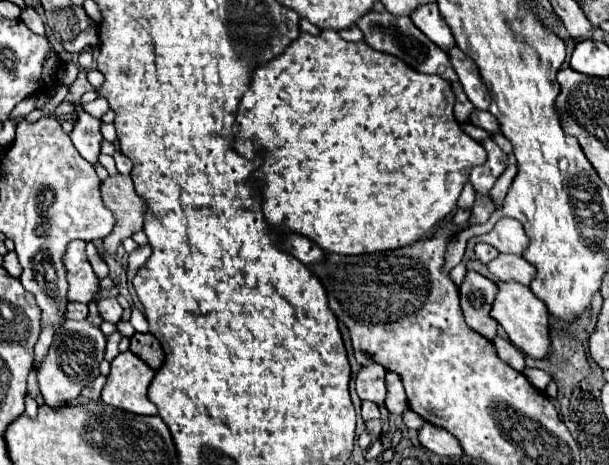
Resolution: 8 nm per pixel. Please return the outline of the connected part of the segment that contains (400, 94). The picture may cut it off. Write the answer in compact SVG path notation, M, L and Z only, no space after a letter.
M323 31L317 37L309 33L301 33L279 57L263 65L257 65L253 69L249 89L239 103L235 133L237 133L237 139L233 147L243 157L255 159L257 155L261 155L261 151L267 151L267 155L263 155L263 165L255 171L255 179L261 191L261 209L263 209L265 221L269 225L277 225L277 227L285 227L295 233L301 233L309 237L311 241L315 241L323 251L339 253L339 255L379 253L379 251L389 251L397 247L407 247L423 239L441 219L445 219L455 209L457 199L463 191L463 185L467 183L471 167L485 163L485 149L481 147L481 143L471 139L461 129L461 125L457 123L453 115L453 89L449 87L449 81L437 75L425 75L425 73L413 71L413 67L409 67L407 63L401 63L401 59L375 51L363 41L361 43L343 41L337 31Z

